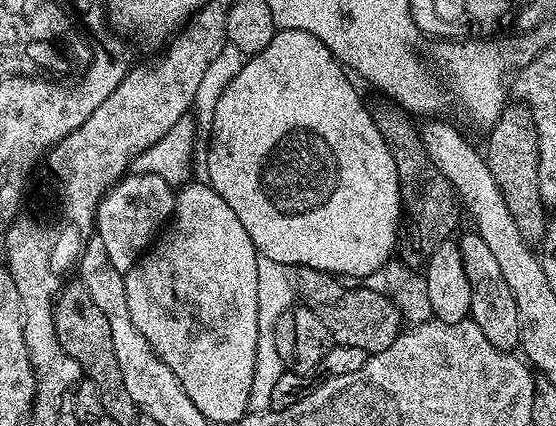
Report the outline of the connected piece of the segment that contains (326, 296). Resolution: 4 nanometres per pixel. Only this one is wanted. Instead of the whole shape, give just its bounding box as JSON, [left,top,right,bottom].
[295,267,403,354]

